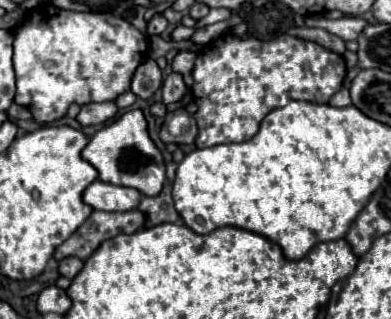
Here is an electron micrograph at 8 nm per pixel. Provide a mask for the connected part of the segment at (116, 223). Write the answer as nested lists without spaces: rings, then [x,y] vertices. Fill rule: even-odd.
[[[134,209],[126,213],[108,213],[108,211],[92,211],[92,215],[56,249],[54,259],[60,261],[64,257],[88,259],[102,241],[116,237],[118,233],[134,233],[144,225],[144,215]]]

